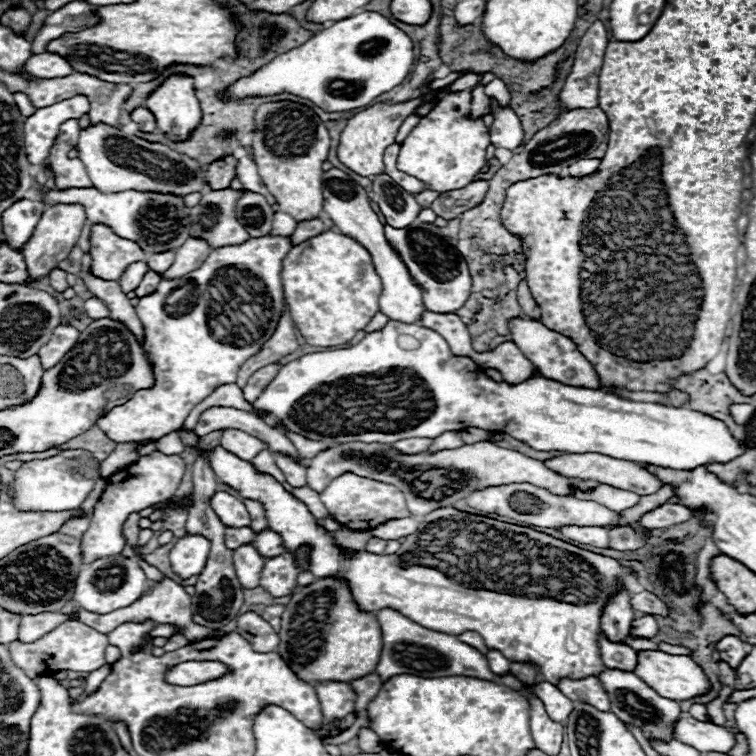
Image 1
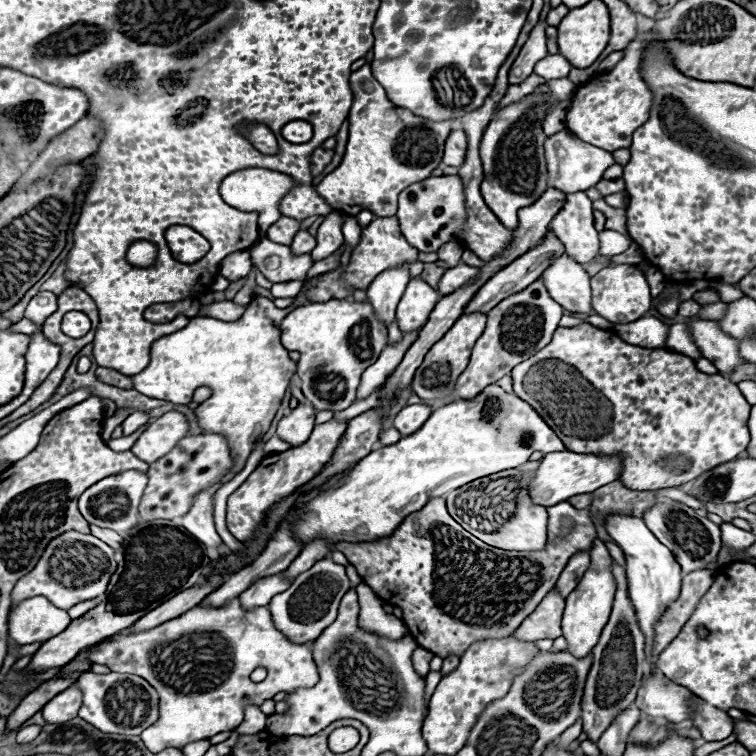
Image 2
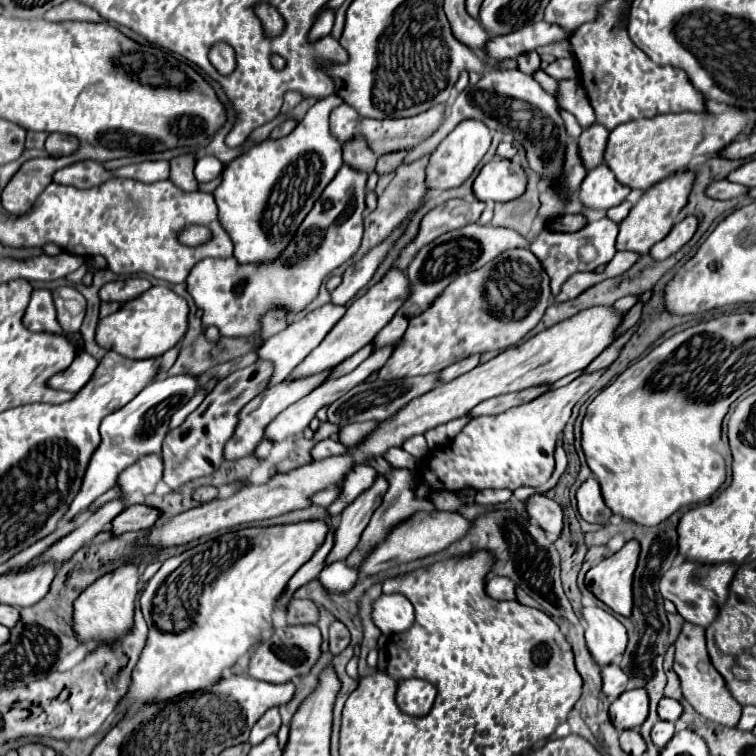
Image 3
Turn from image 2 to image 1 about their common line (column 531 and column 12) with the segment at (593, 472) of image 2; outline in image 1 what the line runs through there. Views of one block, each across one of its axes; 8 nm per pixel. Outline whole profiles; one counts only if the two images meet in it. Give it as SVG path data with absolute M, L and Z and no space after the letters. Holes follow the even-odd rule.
M64 450L44 460L24 462L24 466L18 468L14 474L16 476L10 486L10 496L20 510L60 512L82 506L86 496L92 492L96 480L100 478L100 466L88 450Z

